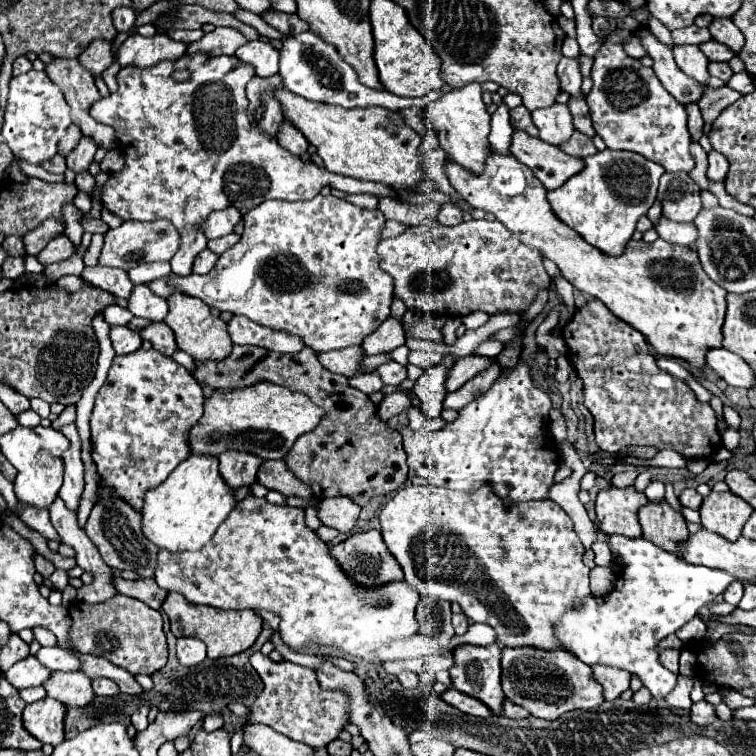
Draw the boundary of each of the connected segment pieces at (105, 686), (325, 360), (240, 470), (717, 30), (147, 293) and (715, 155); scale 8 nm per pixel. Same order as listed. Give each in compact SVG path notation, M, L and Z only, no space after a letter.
M95 678L93 690L97 696L115 696L119 692L119 686L109 678Z
M349 346L345 350L333 350L333 352L319 354L319 360L327 370L347 376L347 378L363 374L363 368L361 368L363 358L365 358L365 352L361 346Z
M223 452L219 458L219 472L227 486L239 488L239 486L251 486L257 478L257 470L261 466L261 458L245 452Z
M713 18L711 26L709 26L709 32L711 32L711 36L713 36L717 42L729 46L735 54L737 54L737 52L741 50L741 46L745 44L743 34L741 34L739 28L731 22L731 18Z
M137 284L129 296L127 306L135 316L149 318L151 322L161 322L167 316L167 300L157 298L145 284Z
M711 150L709 154L709 170L707 170L707 178L713 180L713 182L723 182L725 180L725 174L727 174L727 158L715 150Z

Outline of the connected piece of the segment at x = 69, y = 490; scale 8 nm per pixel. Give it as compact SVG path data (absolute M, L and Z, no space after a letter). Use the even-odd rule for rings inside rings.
M69 424L65 428L61 428L61 432L71 440L71 448L63 454L65 460L65 480L63 486L59 490L59 498L65 502L65 506L69 506L69 510L77 512L79 510L79 500L85 488L85 480L83 480L83 462L81 462L81 442L79 442L79 434L75 424Z

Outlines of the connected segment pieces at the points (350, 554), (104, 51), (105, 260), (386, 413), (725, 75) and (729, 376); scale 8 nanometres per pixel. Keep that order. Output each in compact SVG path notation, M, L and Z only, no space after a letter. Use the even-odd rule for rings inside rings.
M379 530L351 534L347 540L333 546L333 556L341 568L363 586L403 580L403 570L387 550Z
M95 40L87 46L87 50L79 56L79 62L83 68L87 68L93 76L101 76L111 64L113 64L113 52L109 42Z
M125 220L119 228L109 230L105 234L105 244L99 254L99 266L131 270L133 266L145 262L169 262L177 252L177 248L179 248L179 234L169 220L153 220L153 222Z
M397 390L393 394L387 394L381 404L379 404L379 416L383 420L389 420L391 416L401 414L403 410L407 410L411 406L411 396L405 390Z
M711 62L709 64L709 74L715 76L715 78L721 78L723 82L727 82L733 72L731 72L731 68L729 68L727 62Z
M713 348L707 352L707 366L713 368L727 384L731 386L739 386L739 388L749 388L749 386L755 386L755 376L753 376L753 370L749 368L749 364L725 350L725 348Z

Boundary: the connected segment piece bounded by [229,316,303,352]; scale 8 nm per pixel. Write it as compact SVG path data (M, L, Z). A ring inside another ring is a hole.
M233 316L229 322L229 334L233 344L255 344L275 352L299 352L303 348L303 340L299 336L275 332L251 322L245 316Z

